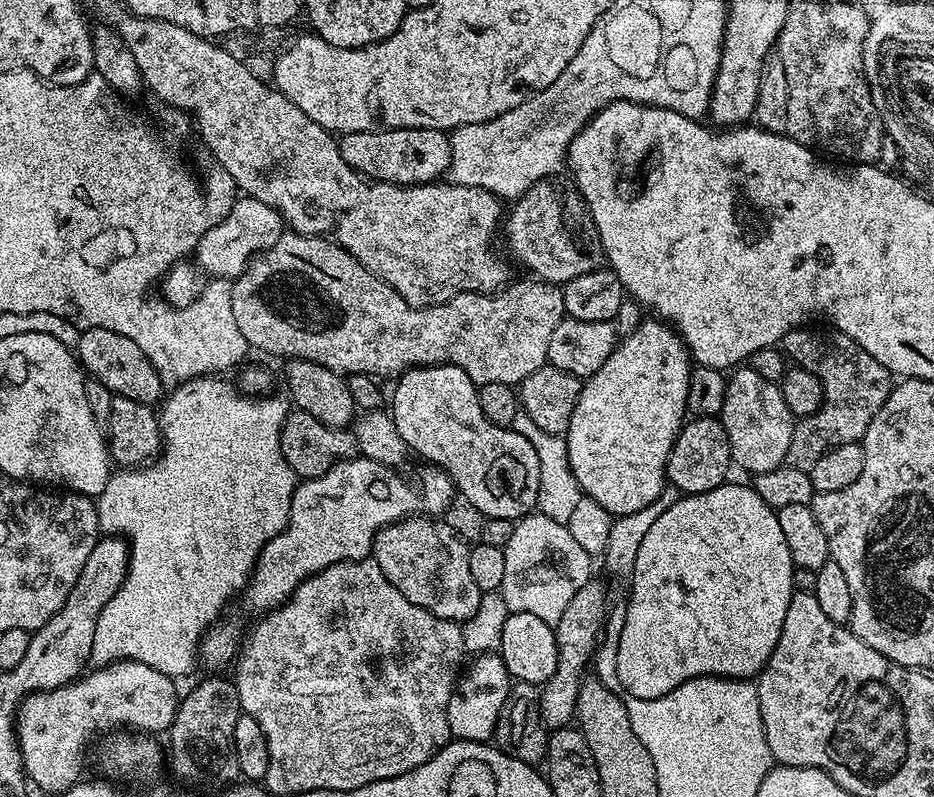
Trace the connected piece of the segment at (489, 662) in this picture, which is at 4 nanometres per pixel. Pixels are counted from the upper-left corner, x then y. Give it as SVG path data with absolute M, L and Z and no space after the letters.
M480 654L473 660L476 661L469 663L462 678L456 681L446 706L446 718L455 739L488 742L495 737L500 711L504 709L514 681L499 654Z

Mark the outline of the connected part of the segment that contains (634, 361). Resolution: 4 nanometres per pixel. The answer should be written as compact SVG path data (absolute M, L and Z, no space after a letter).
M659 318L641 319L640 325L617 343L600 369L581 383L574 414L566 433L568 461L585 497L593 499L613 518L650 506L666 485L666 462L676 436L686 423L690 374L694 361L679 332Z

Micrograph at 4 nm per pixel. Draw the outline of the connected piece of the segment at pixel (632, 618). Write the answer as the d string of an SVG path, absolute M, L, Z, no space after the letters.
M725 482L714 490L684 494L679 500L654 523L643 538L638 548L630 571L632 589L628 592L628 602L623 605L625 624L622 626L620 641L617 642L618 681L621 689L628 696L639 700L653 700L670 694L678 686L699 676L725 676L728 680L752 680L759 677L766 666L770 654L774 654L774 646L778 646L778 638L782 634L782 622L786 622L786 606L790 606L792 587L792 569L790 549L786 547L786 538L782 534L782 526L778 526L776 509L770 507L762 498L758 498L755 487L744 484Z

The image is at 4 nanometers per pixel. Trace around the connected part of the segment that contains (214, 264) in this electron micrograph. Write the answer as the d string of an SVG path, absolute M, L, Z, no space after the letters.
M241 195L232 203L230 214L226 214L222 222L202 234L194 253L194 261L205 272L205 277L232 280L244 273L252 257L274 246L285 230L285 222L278 209L266 206L266 202L260 202L253 196Z

